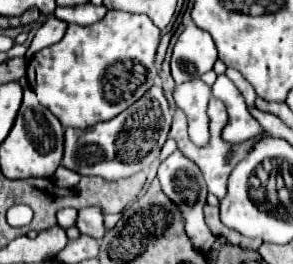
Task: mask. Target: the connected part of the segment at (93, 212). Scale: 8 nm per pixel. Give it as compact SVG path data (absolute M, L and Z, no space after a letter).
M85 207L85 209L79 209L75 225L77 225L77 229L83 235L101 239L107 233L107 227L105 227L103 219L105 219L105 213L101 209L97 209L97 207Z

